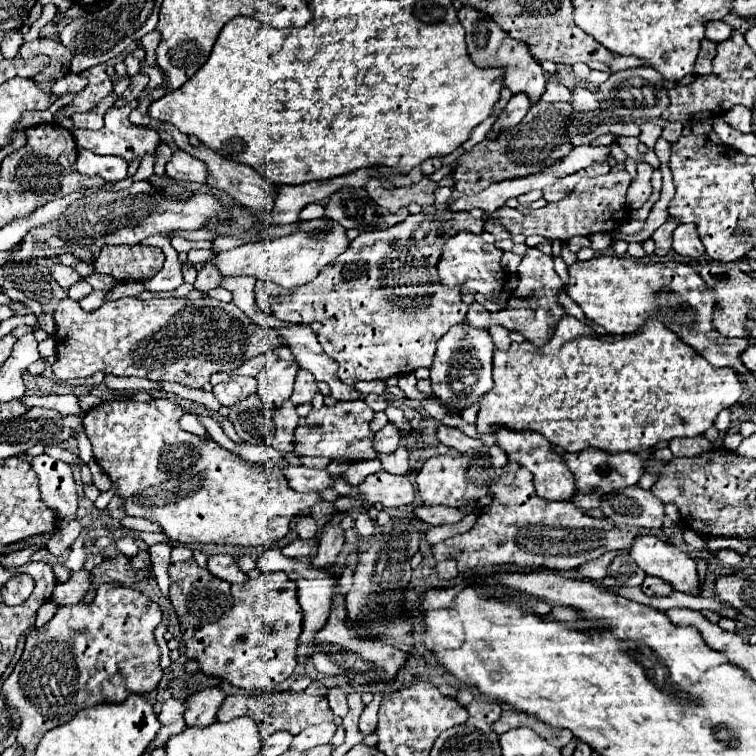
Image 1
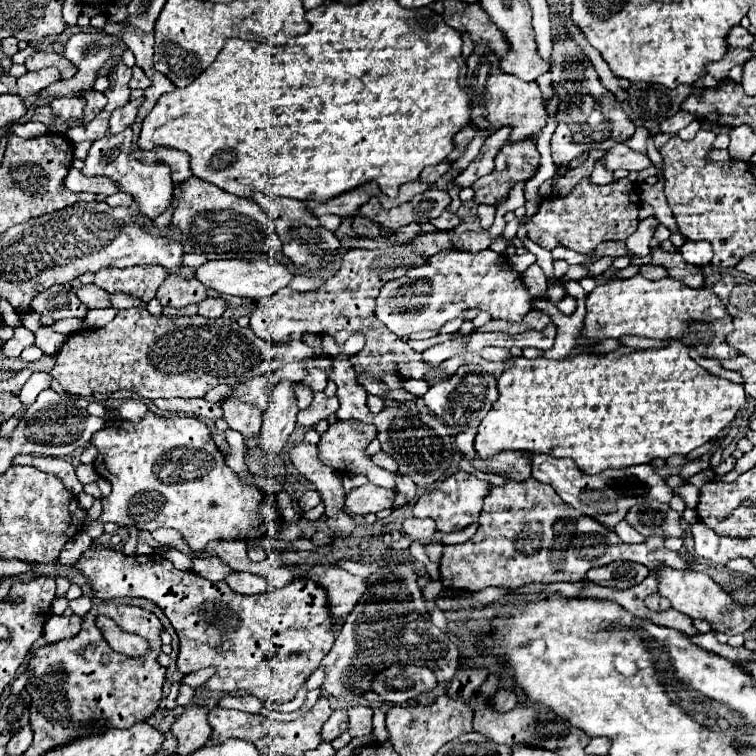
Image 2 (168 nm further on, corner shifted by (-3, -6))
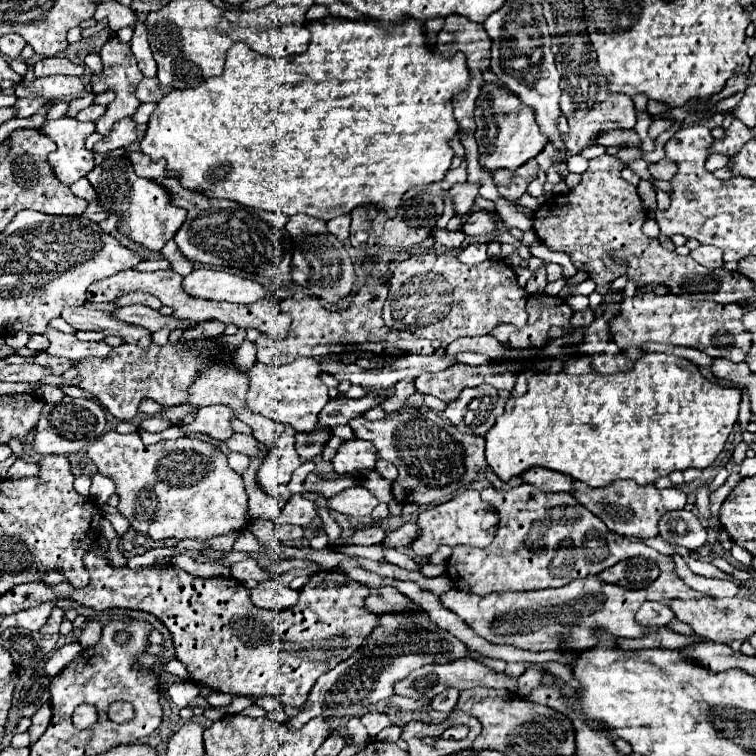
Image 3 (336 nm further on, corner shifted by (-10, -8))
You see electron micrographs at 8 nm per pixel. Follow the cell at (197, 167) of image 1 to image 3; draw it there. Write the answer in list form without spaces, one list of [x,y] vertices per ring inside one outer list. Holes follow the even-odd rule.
[[[126,152],[126,158],[132,162],[134,172],[142,178],[162,178],[162,176],[174,176],[164,170],[164,162],[152,162],[142,152]]]

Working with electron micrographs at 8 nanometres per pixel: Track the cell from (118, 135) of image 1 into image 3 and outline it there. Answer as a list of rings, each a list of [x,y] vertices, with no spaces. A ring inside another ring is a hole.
[[[112,150],[110,158],[106,158],[102,164],[98,164],[86,178],[92,184],[92,188],[98,194],[98,204],[108,214],[118,214],[118,226],[116,230],[124,236],[128,236],[132,242],[138,242],[140,246],[148,248],[150,252],[160,252],[168,240],[174,238],[182,222],[186,220],[186,210],[172,206],[166,198],[166,192],[160,190],[160,186],[152,180],[138,178],[134,174],[134,168],[124,158],[126,150]]]

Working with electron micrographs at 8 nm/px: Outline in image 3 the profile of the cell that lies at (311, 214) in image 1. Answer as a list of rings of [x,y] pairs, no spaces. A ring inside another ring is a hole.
[[[338,216],[338,218],[330,220],[326,226],[328,226],[328,232],[334,234],[338,240],[346,240],[350,236],[350,232],[348,232],[350,216]]]

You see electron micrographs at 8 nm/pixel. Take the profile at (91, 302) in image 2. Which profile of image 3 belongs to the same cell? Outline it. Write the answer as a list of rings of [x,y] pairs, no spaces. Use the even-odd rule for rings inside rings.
[[[124,306],[124,308],[118,308],[114,312],[114,316],[118,320],[124,320],[128,324],[136,324],[136,326],[144,326],[146,330],[150,332],[156,332],[160,328],[168,328],[168,330],[176,330],[176,328],[192,328],[196,326],[196,322],[192,320],[180,320],[176,316],[164,316],[148,306]]]

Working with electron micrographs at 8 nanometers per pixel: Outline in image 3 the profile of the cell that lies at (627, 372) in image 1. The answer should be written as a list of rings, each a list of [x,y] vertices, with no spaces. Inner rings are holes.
[[[644,354],[640,360],[636,360],[636,364],[630,372],[620,372],[620,374],[610,374],[610,376],[596,374],[596,372],[582,374],[582,376],[570,376],[570,374],[564,374],[564,372],[558,372],[558,374],[532,374],[530,380],[528,380],[528,392],[520,398],[508,398],[504,414],[488,430],[488,434],[486,434],[486,462],[502,482],[508,482],[512,476],[520,476],[526,470],[540,466],[540,468],[548,468],[548,470],[554,470],[554,472],[568,474],[574,480],[580,480],[580,482],[588,484],[590,488],[602,488],[602,486],[608,486],[616,480],[634,480],[642,486],[656,484],[658,478],[668,476],[676,470],[682,472],[686,468],[700,468],[700,470],[708,468],[718,458],[718,454],[724,450],[724,444],[726,444],[726,440],[728,440],[728,436],[730,436],[730,432],[732,432],[732,428],[738,420],[740,398],[742,398],[740,390],[722,388],[714,382],[708,382],[700,374],[696,364],[692,364],[690,360],[672,356],[672,354]]]

